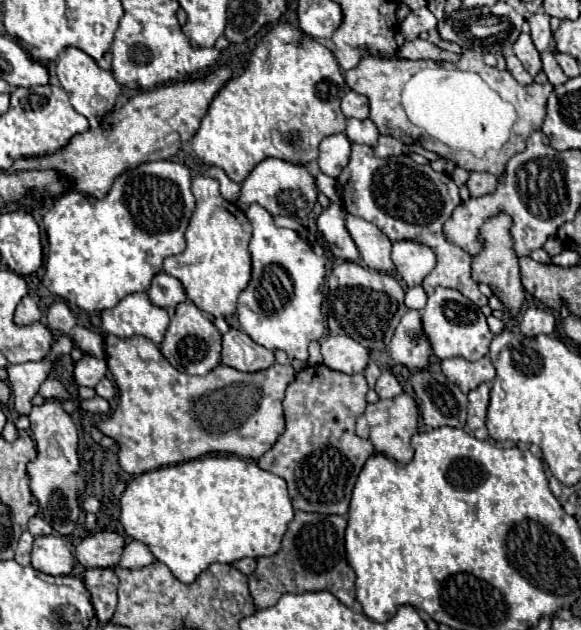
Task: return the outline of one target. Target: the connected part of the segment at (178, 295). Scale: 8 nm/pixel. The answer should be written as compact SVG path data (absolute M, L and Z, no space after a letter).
M158 273L152 279L152 285L148 289L148 297L156 307L162 307L166 311L172 311L178 303L186 301L186 295L184 295L184 289L180 287L180 281L172 279L170 275L164 275L164 273Z

